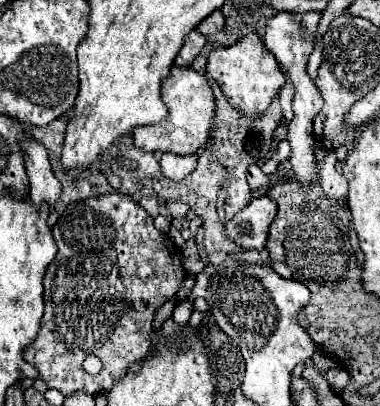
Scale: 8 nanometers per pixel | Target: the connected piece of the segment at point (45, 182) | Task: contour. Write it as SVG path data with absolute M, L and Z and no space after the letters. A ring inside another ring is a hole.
M28 139L24 157L26 157L26 173L30 179L30 201L34 203L36 209L42 203L48 203L48 207L52 209L62 193L62 187L50 169L50 161L44 145L38 143L36 139Z

